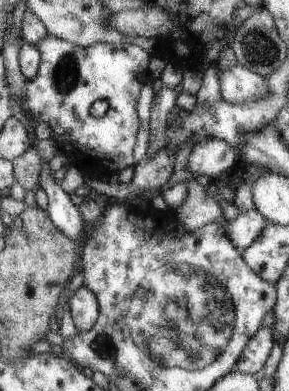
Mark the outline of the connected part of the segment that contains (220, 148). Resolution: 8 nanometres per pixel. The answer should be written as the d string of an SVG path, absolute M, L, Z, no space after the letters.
M218 137L201 138L188 160L188 168L194 179L202 182L218 179L239 159L238 150Z

